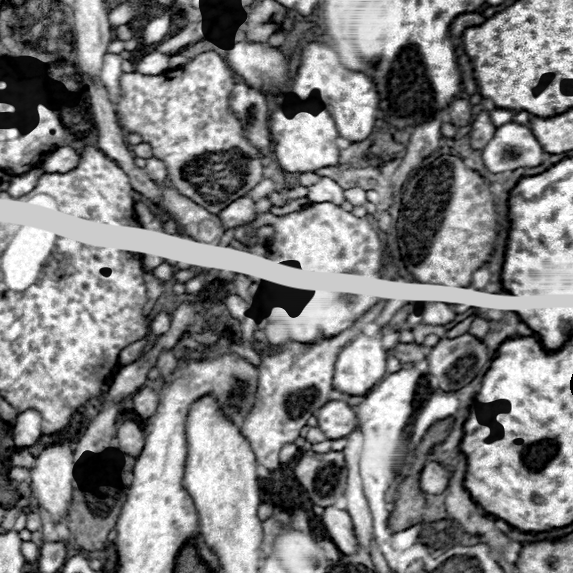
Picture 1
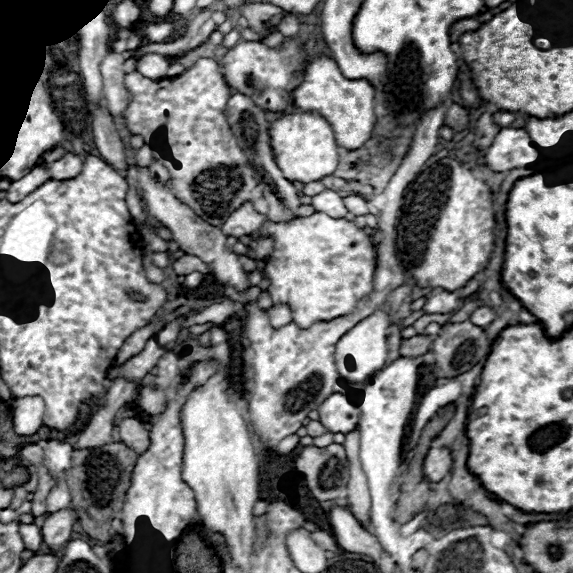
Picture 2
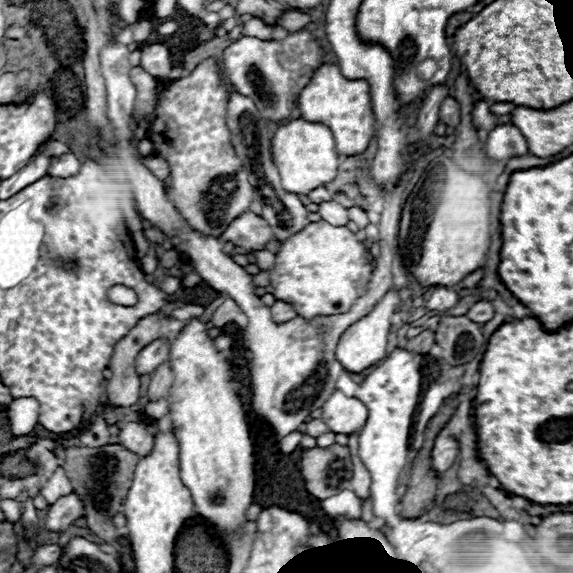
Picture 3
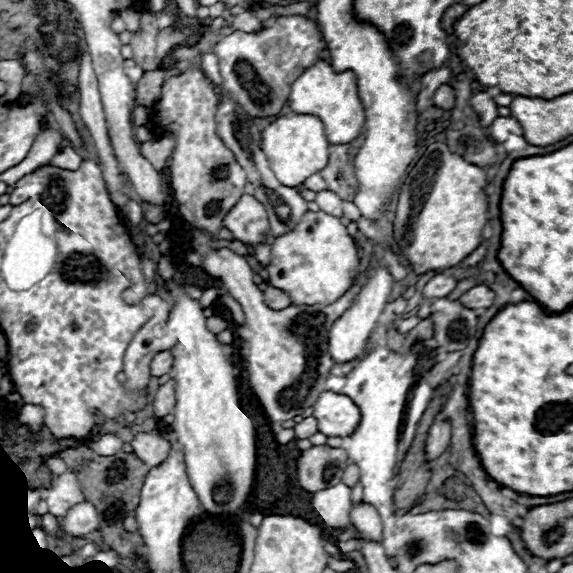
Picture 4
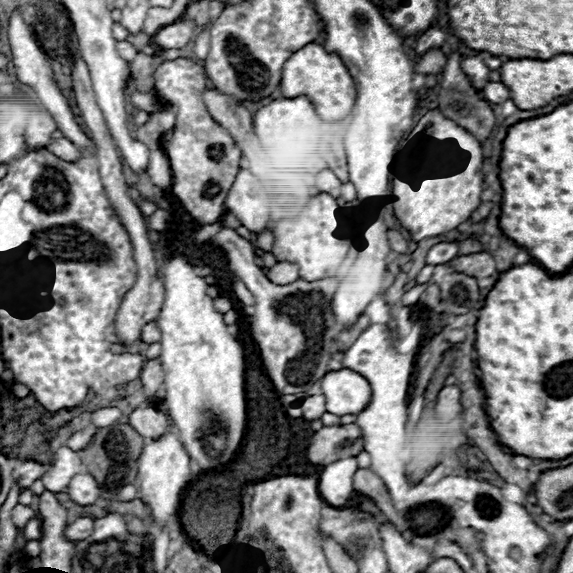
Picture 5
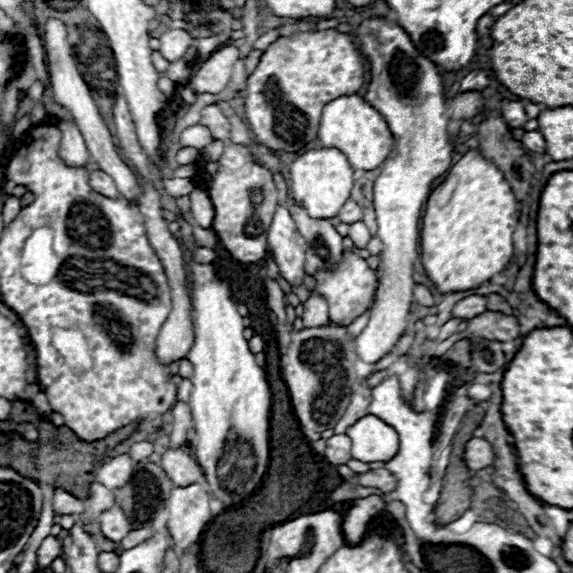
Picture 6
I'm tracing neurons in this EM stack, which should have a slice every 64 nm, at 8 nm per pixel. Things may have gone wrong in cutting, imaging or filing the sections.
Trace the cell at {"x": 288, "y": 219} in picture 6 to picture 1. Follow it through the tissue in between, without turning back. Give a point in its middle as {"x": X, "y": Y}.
{"x": 244, "y": 211}

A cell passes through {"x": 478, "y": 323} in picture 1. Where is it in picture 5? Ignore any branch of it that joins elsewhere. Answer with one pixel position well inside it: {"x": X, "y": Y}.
{"x": 479, "y": 264}

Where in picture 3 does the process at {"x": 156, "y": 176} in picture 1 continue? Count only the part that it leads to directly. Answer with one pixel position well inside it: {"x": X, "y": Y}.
{"x": 160, "y": 169}

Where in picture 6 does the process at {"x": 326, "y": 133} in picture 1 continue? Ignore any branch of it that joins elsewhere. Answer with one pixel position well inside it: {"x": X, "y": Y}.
{"x": 321, "y": 181}

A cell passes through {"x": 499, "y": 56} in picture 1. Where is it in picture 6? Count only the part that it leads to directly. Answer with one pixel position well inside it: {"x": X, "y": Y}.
{"x": 572, "y": 47}

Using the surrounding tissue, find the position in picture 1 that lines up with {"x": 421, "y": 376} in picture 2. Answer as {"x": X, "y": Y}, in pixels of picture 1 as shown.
{"x": 420, "y": 383}

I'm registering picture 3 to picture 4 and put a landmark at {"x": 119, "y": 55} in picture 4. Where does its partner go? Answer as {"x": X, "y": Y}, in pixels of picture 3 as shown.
{"x": 128, "y": 60}

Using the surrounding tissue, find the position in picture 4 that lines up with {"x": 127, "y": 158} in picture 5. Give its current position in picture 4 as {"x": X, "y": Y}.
{"x": 132, "y": 174}

